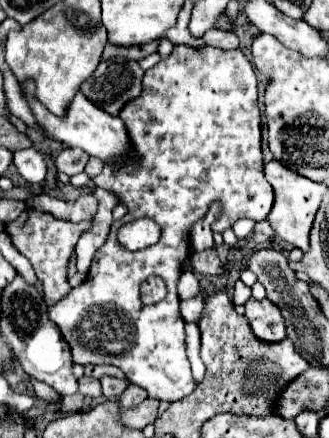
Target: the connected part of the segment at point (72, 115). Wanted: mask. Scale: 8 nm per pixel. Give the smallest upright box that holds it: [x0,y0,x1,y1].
[21,78,129,166]

